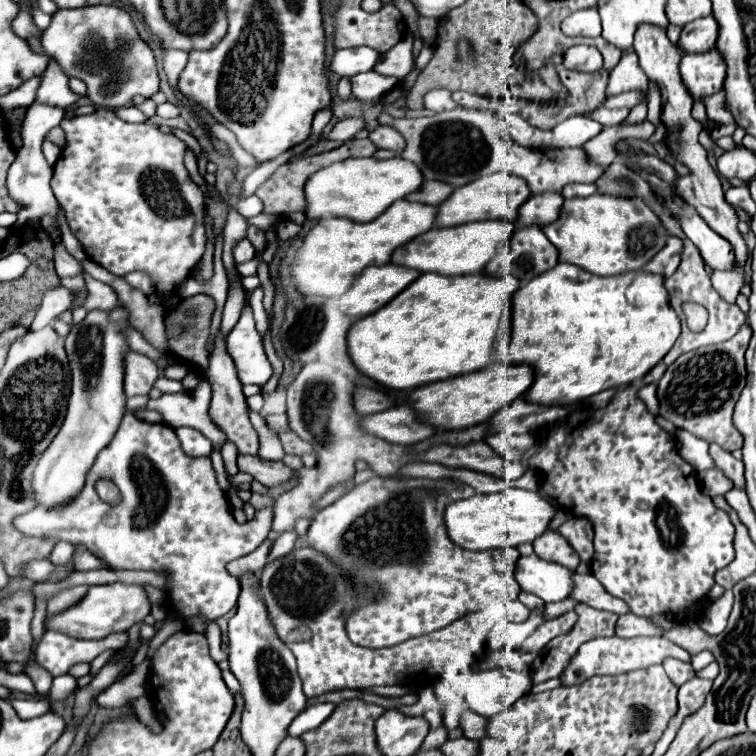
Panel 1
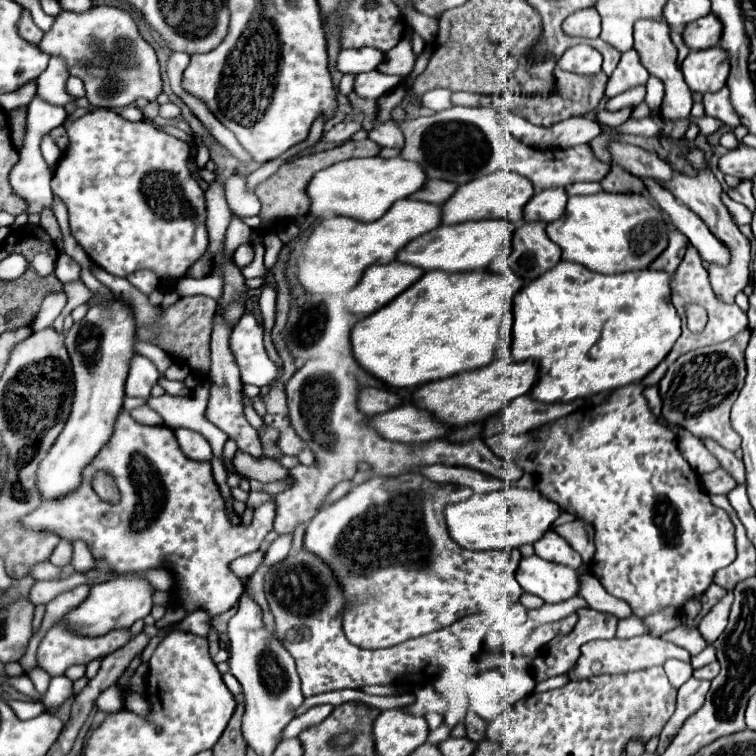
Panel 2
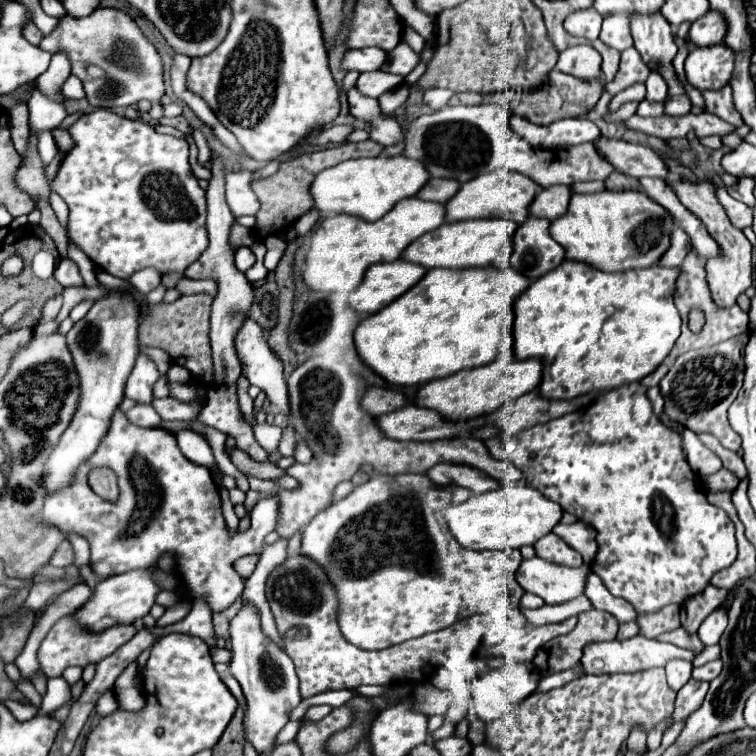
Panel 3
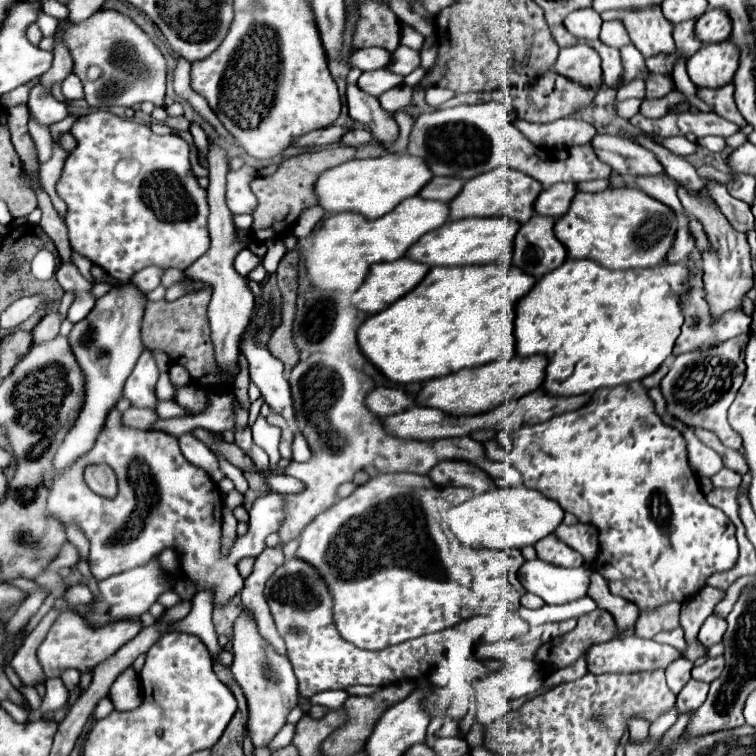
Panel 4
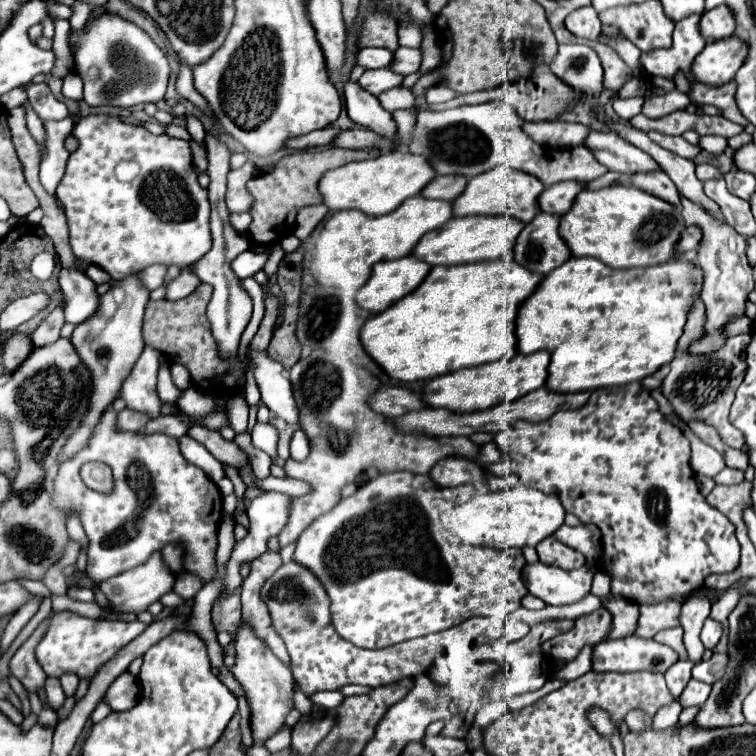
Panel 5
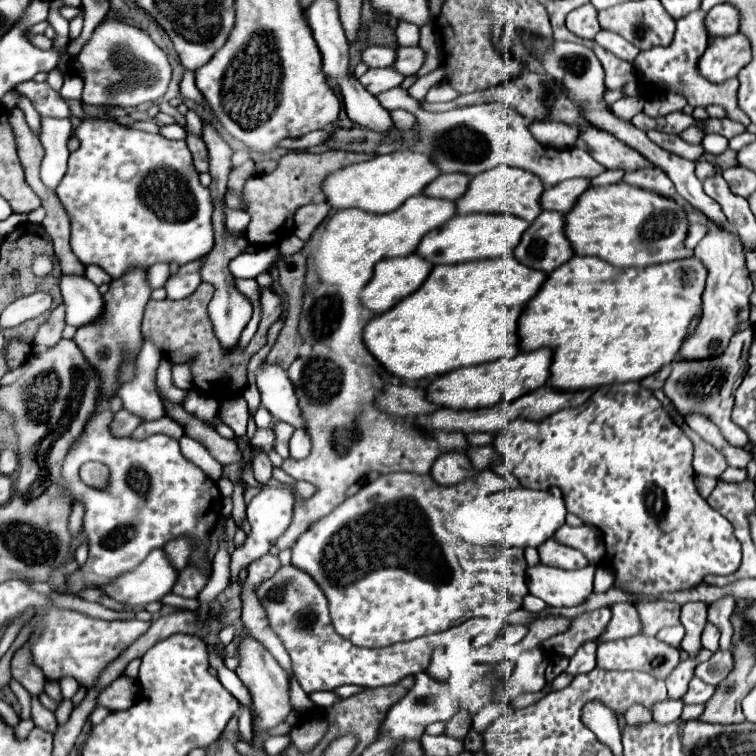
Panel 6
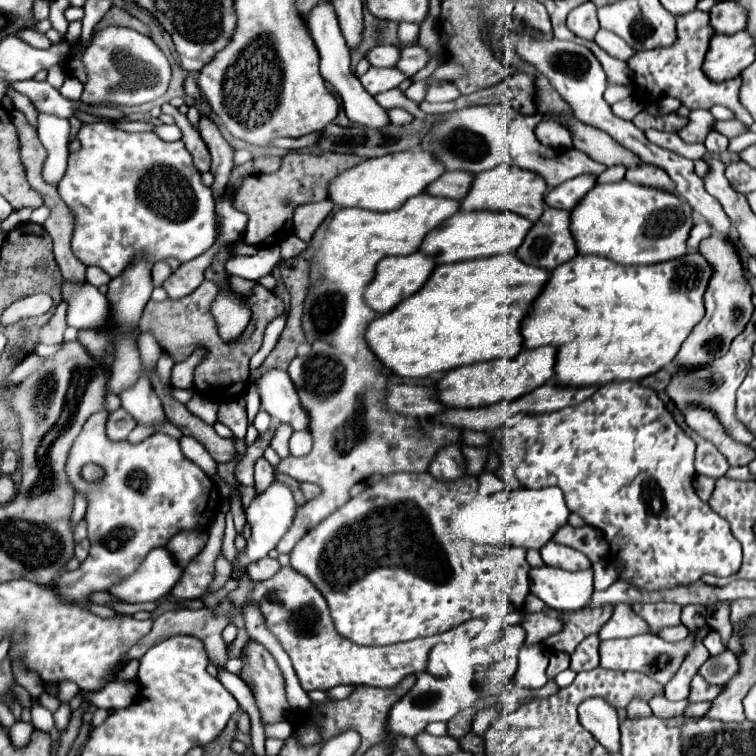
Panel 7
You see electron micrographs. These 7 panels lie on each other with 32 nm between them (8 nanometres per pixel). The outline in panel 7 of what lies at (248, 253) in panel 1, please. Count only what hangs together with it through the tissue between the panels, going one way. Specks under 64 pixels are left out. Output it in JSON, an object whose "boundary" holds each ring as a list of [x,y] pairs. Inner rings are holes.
{"boundary":[[[268,246],[258,250],[254,256],[234,256],[226,262],[226,270],[232,276],[258,280],[260,276],[266,276],[272,272],[272,268],[280,262],[280,248]]]}

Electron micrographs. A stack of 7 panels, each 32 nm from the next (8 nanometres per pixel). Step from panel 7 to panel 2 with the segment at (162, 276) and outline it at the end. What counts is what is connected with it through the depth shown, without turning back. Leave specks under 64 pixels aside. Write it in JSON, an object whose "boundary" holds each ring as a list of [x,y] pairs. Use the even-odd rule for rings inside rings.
{"boundary":[[[148,270],[132,272],[130,276],[126,276],[126,280],[128,280],[132,286],[136,286],[138,290],[142,290],[144,294],[150,294],[152,290],[158,288],[158,278],[156,278],[152,272],[148,272]]]}

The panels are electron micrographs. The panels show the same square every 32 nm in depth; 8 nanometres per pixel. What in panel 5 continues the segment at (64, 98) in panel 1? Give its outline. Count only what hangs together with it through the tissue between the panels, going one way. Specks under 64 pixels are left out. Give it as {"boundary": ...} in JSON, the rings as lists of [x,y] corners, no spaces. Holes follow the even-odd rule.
{"boundary":[[[56,18],[54,22],[56,22],[56,34],[54,34],[52,52],[56,54],[56,64],[54,64],[52,74],[48,74],[48,78],[64,78],[68,72],[72,72],[72,66],[74,66],[68,38],[66,38],[70,24],[68,24],[68,20],[60,20],[60,18]]]}

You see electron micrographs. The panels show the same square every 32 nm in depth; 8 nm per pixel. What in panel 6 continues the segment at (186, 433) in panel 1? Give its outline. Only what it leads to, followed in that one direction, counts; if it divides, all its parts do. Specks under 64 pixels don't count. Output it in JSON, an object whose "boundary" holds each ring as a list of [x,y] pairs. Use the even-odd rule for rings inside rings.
{"boundary":[[[182,436],[180,448],[182,448],[184,458],[188,458],[192,464],[202,468],[206,472],[206,476],[210,476],[214,482],[218,482],[222,478],[222,464],[218,464],[200,442],[196,442],[188,436]]]}

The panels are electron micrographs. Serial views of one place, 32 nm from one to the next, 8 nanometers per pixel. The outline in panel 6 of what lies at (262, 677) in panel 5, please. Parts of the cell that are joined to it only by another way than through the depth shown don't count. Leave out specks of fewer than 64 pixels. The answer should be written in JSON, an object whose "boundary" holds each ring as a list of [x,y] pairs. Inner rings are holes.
{"boundary":[[[246,630],[240,634],[240,644],[238,644],[238,668],[236,676],[242,680],[242,684],[248,688],[252,696],[252,706],[256,710],[256,720],[254,726],[262,736],[268,736],[270,728],[276,728],[286,720],[286,716],[292,710],[290,704],[290,674],[278,664],[278,660],[264,648],[262,642],[252,638]]]}

